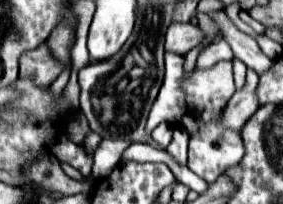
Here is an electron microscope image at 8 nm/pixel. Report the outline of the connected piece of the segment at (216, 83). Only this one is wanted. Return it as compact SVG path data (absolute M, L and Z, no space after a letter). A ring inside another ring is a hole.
M165 54L165 78L163 86L159 90L147 118L148 134L162 122L169 124L181 124L189 130L189 160L187 166L193 170L199 178L203 178L207 184L213 184L225 168L231 164L237 164L237 160L243 158L245 148L241 142L241 134L233 130L225 130L219 126L217 116L229 102L229 96L233 96L233 62L225 60L215 64L209 70L195 70L187 80L183 78L183 56L179 54ZM185 104L185 106L183 106Z

